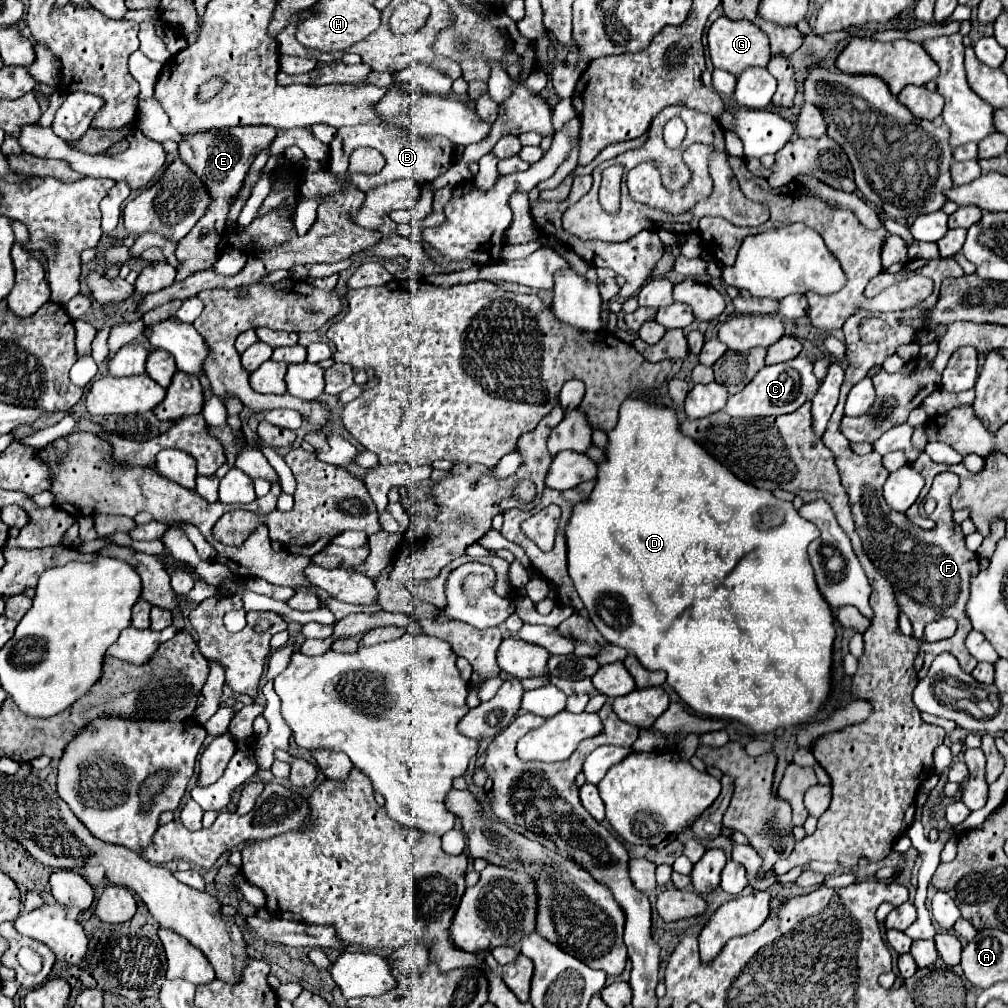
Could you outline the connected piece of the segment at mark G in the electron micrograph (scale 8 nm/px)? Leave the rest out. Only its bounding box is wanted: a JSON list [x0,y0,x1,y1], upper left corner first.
[708,16,770,74]

